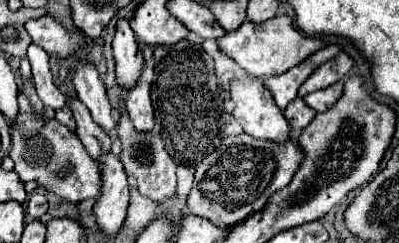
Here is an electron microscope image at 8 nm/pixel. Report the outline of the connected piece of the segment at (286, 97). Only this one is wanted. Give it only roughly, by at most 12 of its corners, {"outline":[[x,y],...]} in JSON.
{"outline":[[324,46],[282,76],[264,80],[278,108],[296,98],[300,84],[338,46]]}

